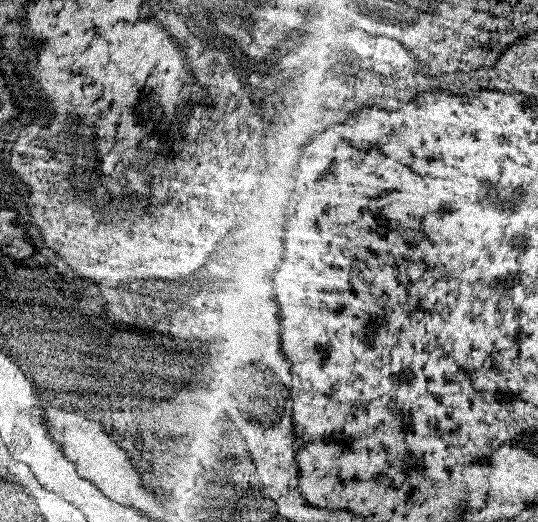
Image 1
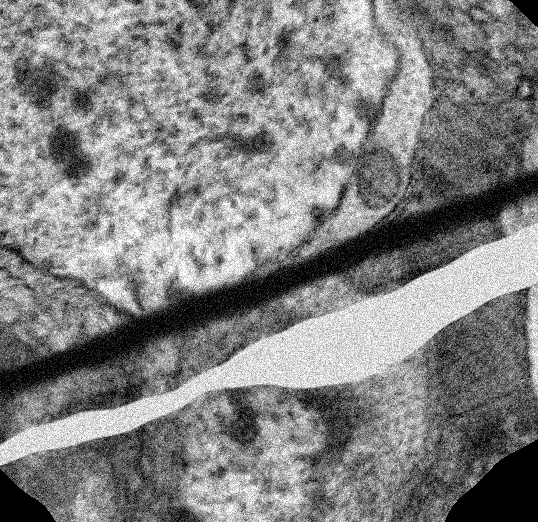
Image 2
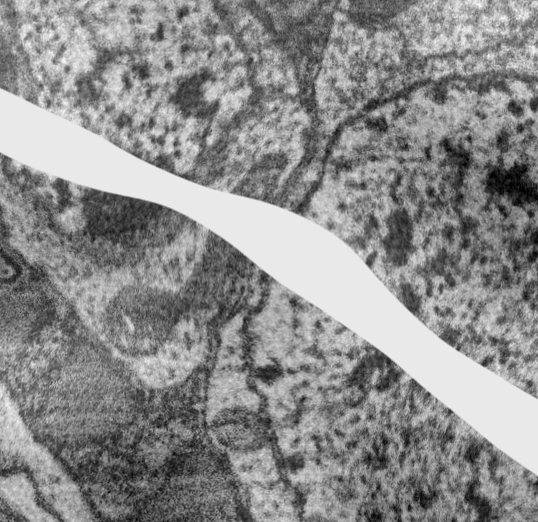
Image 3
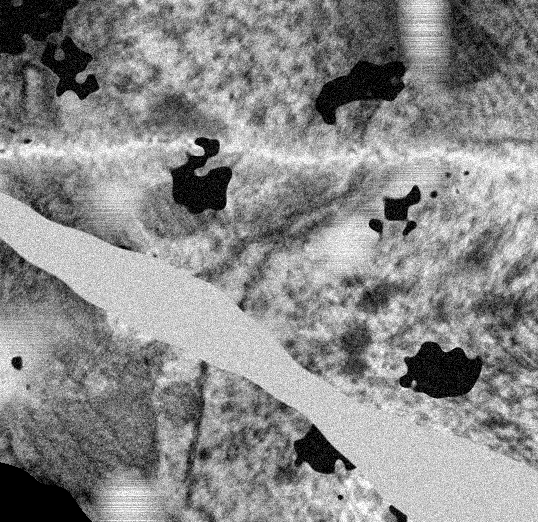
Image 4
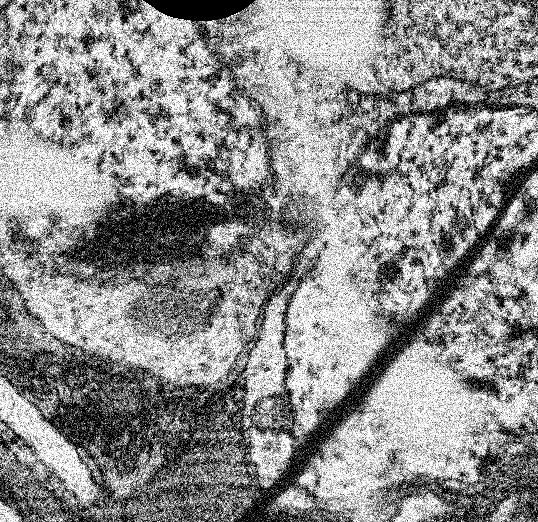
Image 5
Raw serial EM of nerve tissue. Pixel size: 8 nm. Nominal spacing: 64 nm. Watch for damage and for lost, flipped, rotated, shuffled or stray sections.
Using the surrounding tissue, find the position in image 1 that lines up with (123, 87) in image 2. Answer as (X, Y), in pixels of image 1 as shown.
(496, 284)

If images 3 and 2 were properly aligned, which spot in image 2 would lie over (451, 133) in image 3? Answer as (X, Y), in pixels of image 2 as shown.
(76, 230)

